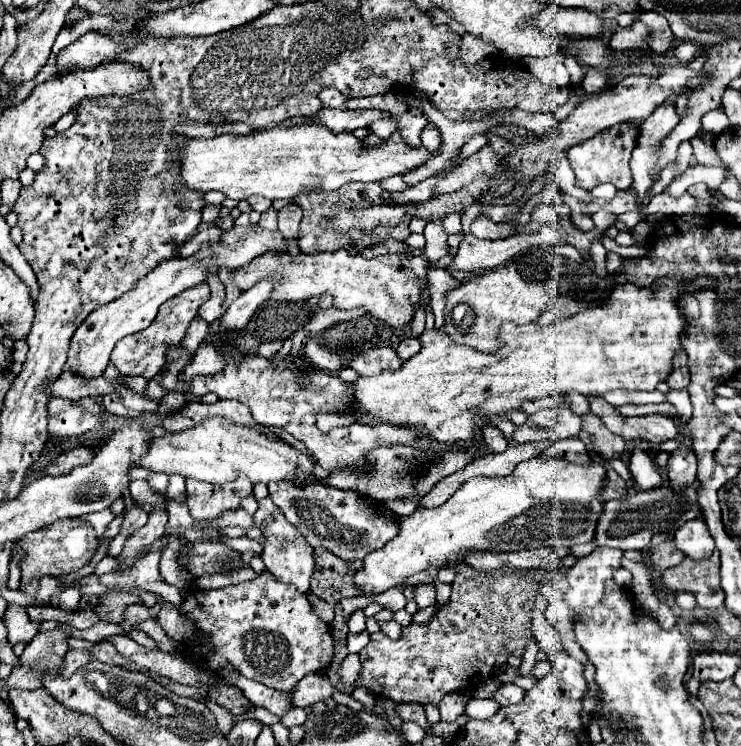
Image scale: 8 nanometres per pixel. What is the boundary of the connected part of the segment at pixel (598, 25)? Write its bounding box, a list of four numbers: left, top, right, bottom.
[536,5,604,37]

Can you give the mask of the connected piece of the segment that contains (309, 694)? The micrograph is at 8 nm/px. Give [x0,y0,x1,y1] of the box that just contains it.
[290,673,334,709]

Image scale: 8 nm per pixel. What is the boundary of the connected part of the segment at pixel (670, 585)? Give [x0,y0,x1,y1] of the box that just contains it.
[660,551,724,609]

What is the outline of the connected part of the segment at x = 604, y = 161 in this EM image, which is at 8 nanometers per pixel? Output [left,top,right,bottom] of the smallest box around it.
[568,122,636,190]

